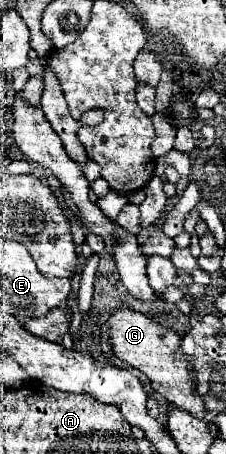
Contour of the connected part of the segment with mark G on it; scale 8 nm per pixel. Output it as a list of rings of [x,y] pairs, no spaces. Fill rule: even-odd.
[[[131,309],[115,311],[109,319],[109,327],[113,351],[121,361],[129,363],[133,369],[143,371],[149,377],[151,387],[169,403],[175,403],[179,409],[187,409],[197,419],[205,419],[207,411],[203,407],[203,399],[195,391],[195,373],[181,351],[181,337],[175,331],[155,325],[149,315]]]

